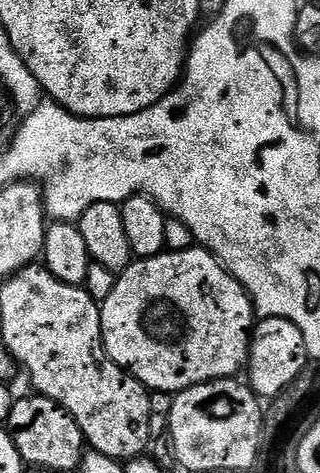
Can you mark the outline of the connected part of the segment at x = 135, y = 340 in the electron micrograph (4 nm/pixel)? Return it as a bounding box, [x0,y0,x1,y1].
[99,246,257,394]

